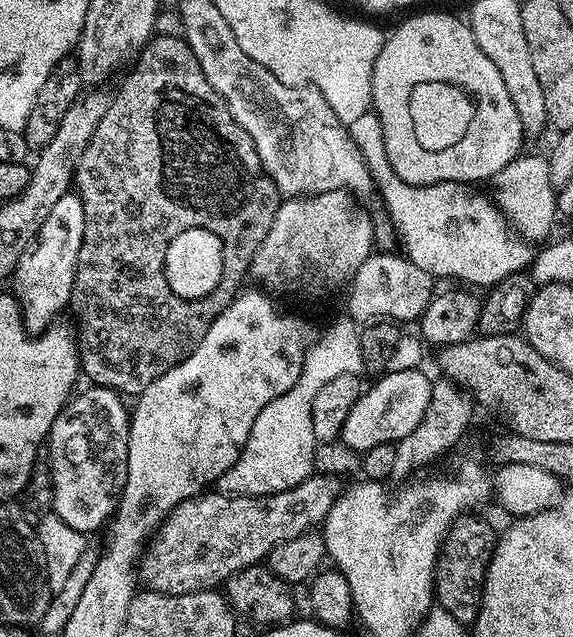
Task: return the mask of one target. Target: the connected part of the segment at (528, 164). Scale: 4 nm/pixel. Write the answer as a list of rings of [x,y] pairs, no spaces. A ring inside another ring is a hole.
[[[528,153],[512,159],[491,180],[493,193],[491,199],[495,206],[503,212],[509,224],[523,239],[531,243],[546,240],[548,233],[557,221],[556,188],[550,180],[549,161],[546,156],[528,155]]]

